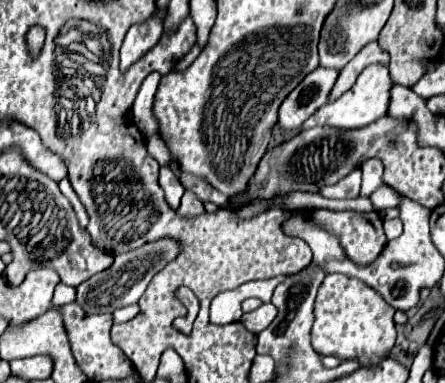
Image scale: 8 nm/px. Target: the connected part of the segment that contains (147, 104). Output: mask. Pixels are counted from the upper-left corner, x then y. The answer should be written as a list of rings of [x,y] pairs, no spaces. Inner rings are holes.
[[[150,73],[144,79],[144,83],[142,83],[142,87],[140,87],[138,95],[136,95],[134,107],[132,107],[134,123],[144,133],[144,137],[150,137],[150,135],[158,133],[158,123],[156,123],[154,113],[152,113],[152,103],[154,103],[154,95],[156,95],[158,83],[160,83],[160,75],[158,73]]]

